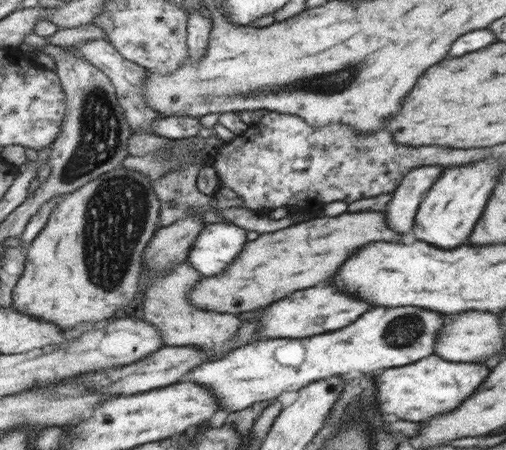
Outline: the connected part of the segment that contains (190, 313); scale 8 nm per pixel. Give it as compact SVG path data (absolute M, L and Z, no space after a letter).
M186 260L174 265L167 272L167 277L151 277L149 289L145 291L145 299L142 301L144 320L159 327L159 333L163 333L163 345L197 346L206 351L208 361L218 360L227 352L235 349L232 341L240 320L234 314L196 308L188 300L188 293L199 279L201 275Z

